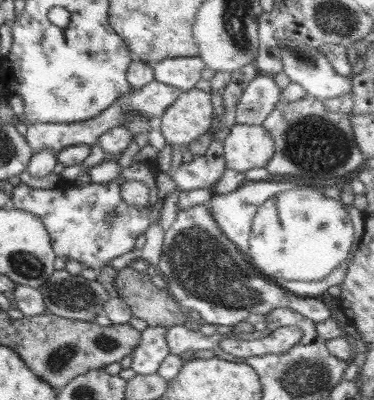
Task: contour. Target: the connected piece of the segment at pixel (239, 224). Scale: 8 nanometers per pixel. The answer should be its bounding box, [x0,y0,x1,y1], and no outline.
[208,181,295,255]

